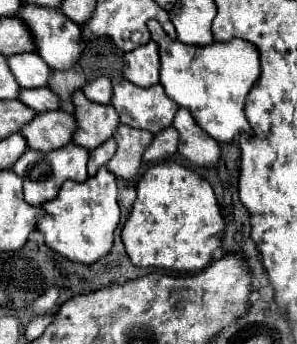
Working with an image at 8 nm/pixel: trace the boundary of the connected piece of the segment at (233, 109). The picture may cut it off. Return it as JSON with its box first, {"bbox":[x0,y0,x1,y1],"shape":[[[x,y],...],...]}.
{"bbox":[147,19,259,143],"shape":[[[151,19],[147,23],[151,39],[159,45],[161,57],[161,85],[179,107],[193,113],[195,121],[219,143],[231,143],[241,133],[253,135],[253,129],[243,113],[245,97],[253,83],[259,79],[259,51],[253,43],[243,39],[231,39],[227,43],[211,43],[205,47],[185,45],[171,41],[163,27]]]}

